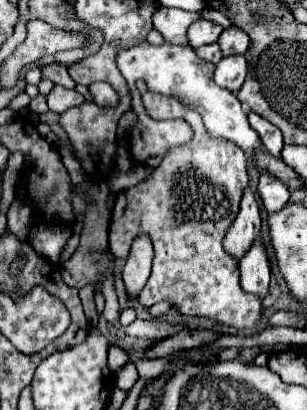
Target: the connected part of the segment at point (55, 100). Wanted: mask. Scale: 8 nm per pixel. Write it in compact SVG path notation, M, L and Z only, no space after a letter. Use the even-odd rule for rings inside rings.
M56 85L46 99L48 99L50 111L54 111L54 113L64 113L64 111L84 103L84 97L80 93L76 93L74 89L64 89L60 85Z

